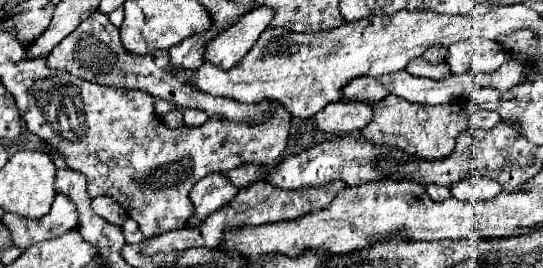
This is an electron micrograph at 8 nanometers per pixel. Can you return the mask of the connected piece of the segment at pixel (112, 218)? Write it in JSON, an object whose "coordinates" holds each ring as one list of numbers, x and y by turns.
{"coordinates":[[98,196,92,200,92,210,102,216,104,220,108,220,110,224,122,224,126,220,126,210,110,196]]}

